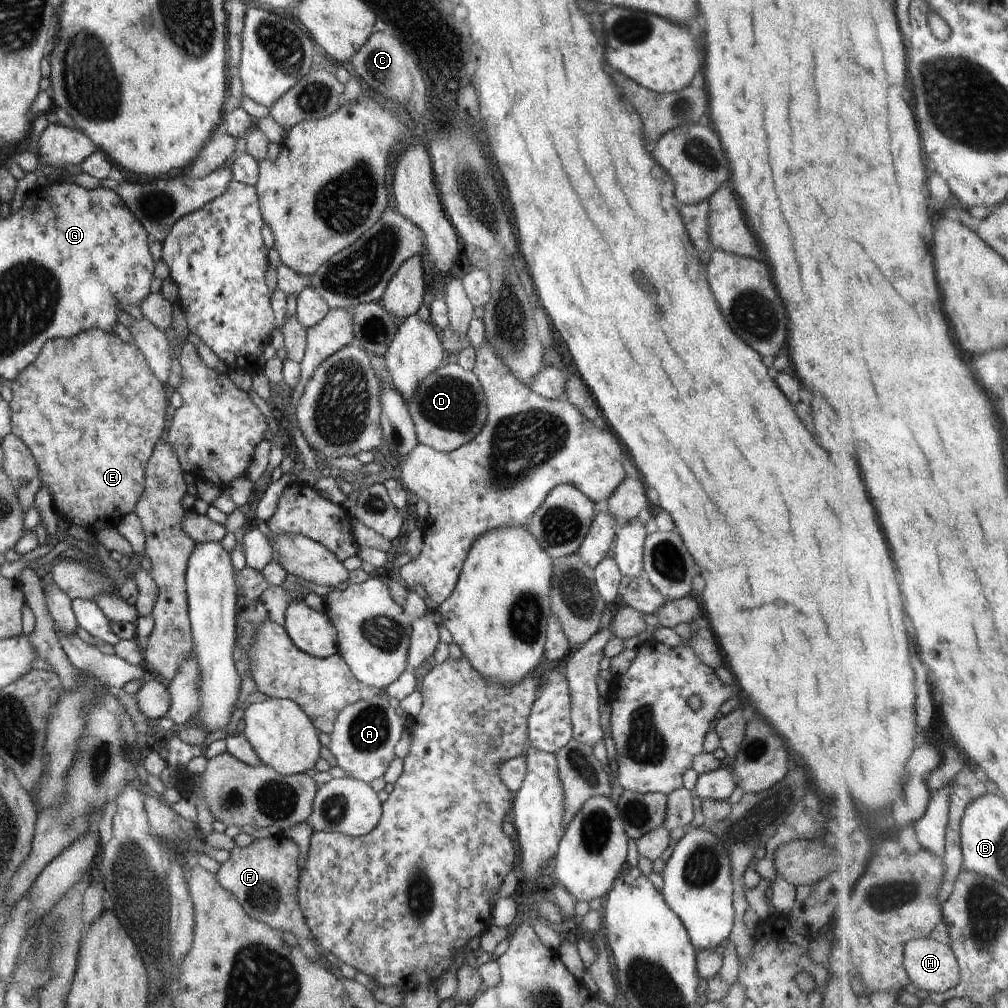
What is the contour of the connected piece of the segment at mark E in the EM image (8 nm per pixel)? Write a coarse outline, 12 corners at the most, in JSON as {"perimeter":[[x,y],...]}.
{"perimeter":[[47,340],[8,387],[58,518],[114,529],[168,400],[134,343]]}

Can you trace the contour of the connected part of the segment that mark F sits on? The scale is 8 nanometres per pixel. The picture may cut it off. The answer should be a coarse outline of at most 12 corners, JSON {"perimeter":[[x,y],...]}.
{"perimeter":[[235,845],[215,875],[254,920],[313,938],[297,901],[298,845]]}

